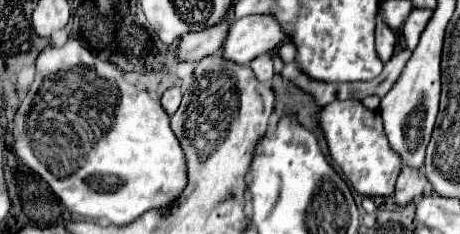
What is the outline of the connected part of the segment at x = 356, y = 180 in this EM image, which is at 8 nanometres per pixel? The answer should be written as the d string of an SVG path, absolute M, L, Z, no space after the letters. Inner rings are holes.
M332 101L316 115L318 127L330 149L330 157L340 165L352 187L364 197L390 197L394 193L396 177L402 171L400 157L390 149L384 135L382 119L378 111L366 109L360 101Z

